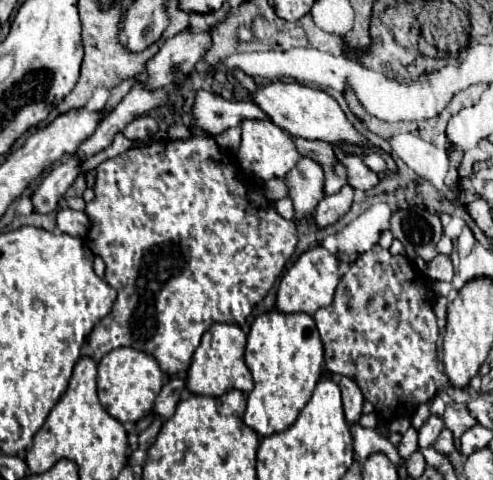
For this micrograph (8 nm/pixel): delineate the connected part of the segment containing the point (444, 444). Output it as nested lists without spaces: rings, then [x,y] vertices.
[[[443,428],[441,434],[439,434],[439,438],[437,438],[437,442],[435,442],[433,446],[435,446],[441,454],[451,454],[451,452],[455,450],[455,444],[453,444],[453,432],[447,430],[447,428]]]

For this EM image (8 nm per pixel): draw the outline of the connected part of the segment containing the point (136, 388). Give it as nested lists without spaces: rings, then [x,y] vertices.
[[[117,348],[105,354],[99,362],[99,374],[97,374],[97,394],[101,406],[119,422],[139,422],[143,420],[151,410],[153,402],[163,386],[163,372],[153,356],[147,356],[145,352],[133,350],[133,348]]]

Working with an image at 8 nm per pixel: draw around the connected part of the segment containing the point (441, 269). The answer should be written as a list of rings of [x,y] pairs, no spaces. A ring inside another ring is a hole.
[[[447,254],[435,256],[431,262],[427,262],[427,274],[429,274],[429,278],[433,278],[433,280],[451,282],[451,278],[453,278],[451,258],[449,258]]]

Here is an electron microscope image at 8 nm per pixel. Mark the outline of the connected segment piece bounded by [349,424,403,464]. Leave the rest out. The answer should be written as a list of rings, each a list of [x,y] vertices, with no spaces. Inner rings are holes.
[[[349,424],[351,426],[351,436],[353,436],[353,446],[355,454],[363,462],[369,458],[369,454],[385,454],[393,464],[401,464],[403,460],[397,454],[397,448],[389,442],[389,438],[379,430],[379,428],[363,428],[359,424]]]

